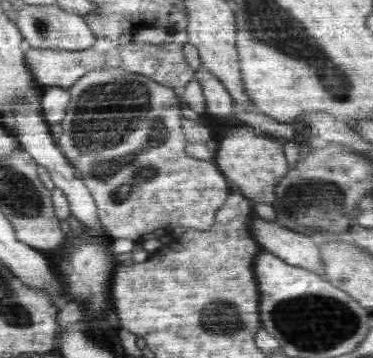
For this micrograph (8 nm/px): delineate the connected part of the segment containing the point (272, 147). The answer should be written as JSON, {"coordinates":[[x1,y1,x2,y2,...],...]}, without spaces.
{"coordinates":[[241,123,232,126,224,133,222,139,214,142,219,142,213,144,216,165,227,174,228,181,234,183,234,188,254,202,272,205,276,201,276,185,289,172,289,165,282,153,282,141]]}

